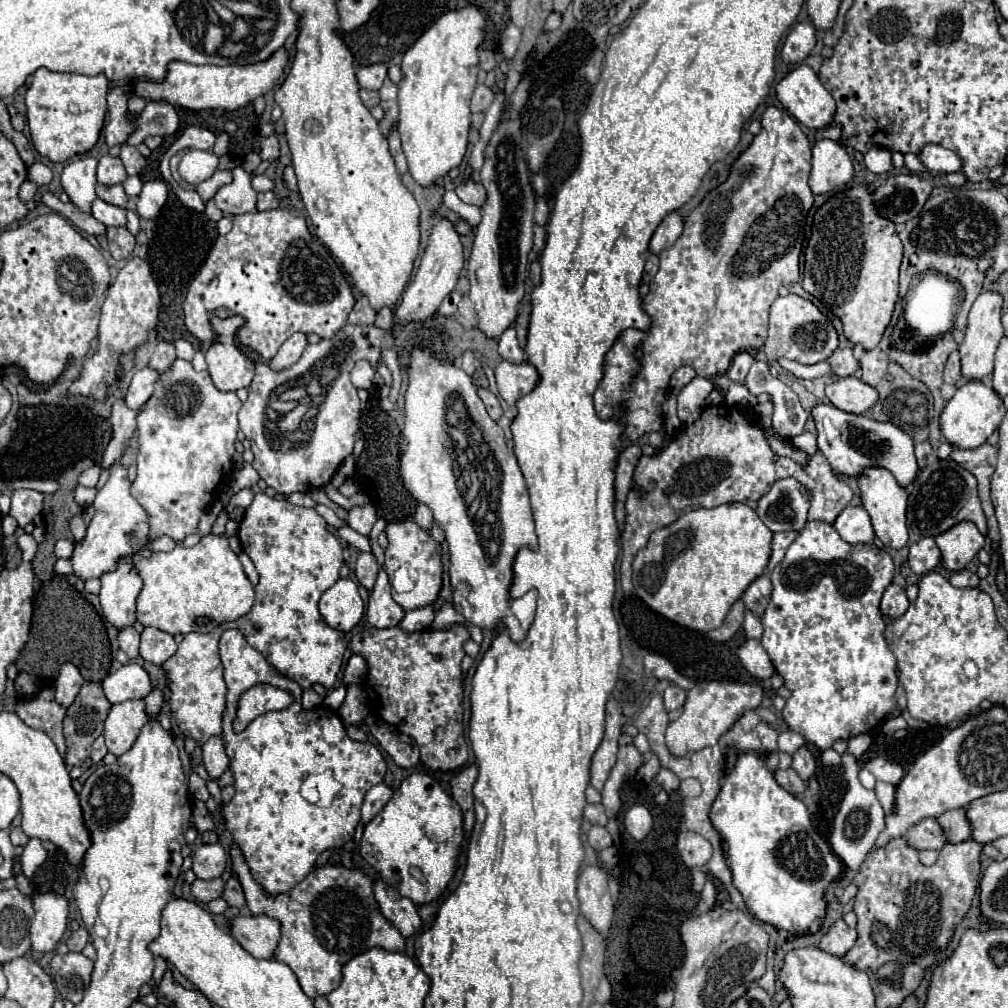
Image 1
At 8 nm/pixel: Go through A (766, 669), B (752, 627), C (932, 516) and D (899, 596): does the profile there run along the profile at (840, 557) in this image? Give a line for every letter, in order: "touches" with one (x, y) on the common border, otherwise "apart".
A: touches (767, 655)
B: touches (762, 627)
C: apart
D: touches (880, 602)

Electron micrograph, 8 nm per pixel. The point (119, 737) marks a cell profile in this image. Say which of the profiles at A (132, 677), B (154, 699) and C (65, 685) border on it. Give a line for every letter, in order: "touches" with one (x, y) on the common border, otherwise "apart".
A: touches (128, 700)
B: touches (147, 709)
C: apart

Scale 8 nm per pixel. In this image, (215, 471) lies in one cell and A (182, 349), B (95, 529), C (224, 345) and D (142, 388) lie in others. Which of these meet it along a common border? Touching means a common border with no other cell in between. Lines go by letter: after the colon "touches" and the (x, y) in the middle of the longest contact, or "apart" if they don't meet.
A: touches (183, 358)
B: touches (144, 509)
C: touches (215, 385)
D: touches (152, 392)

